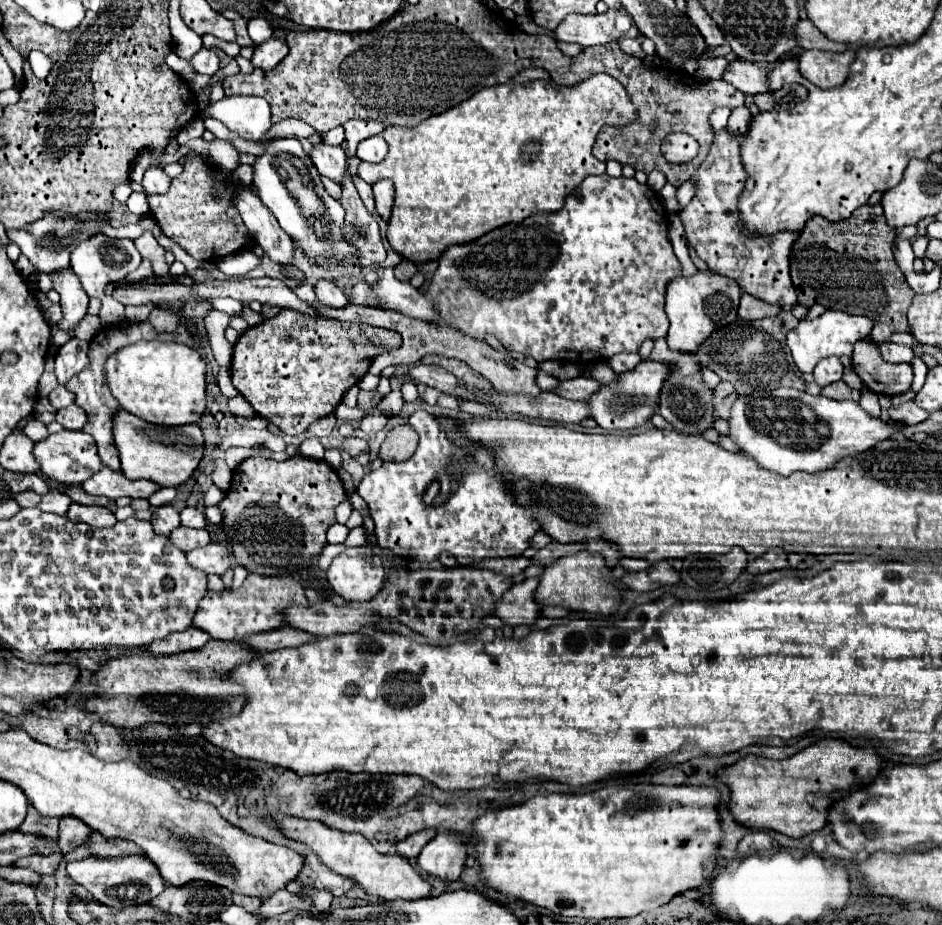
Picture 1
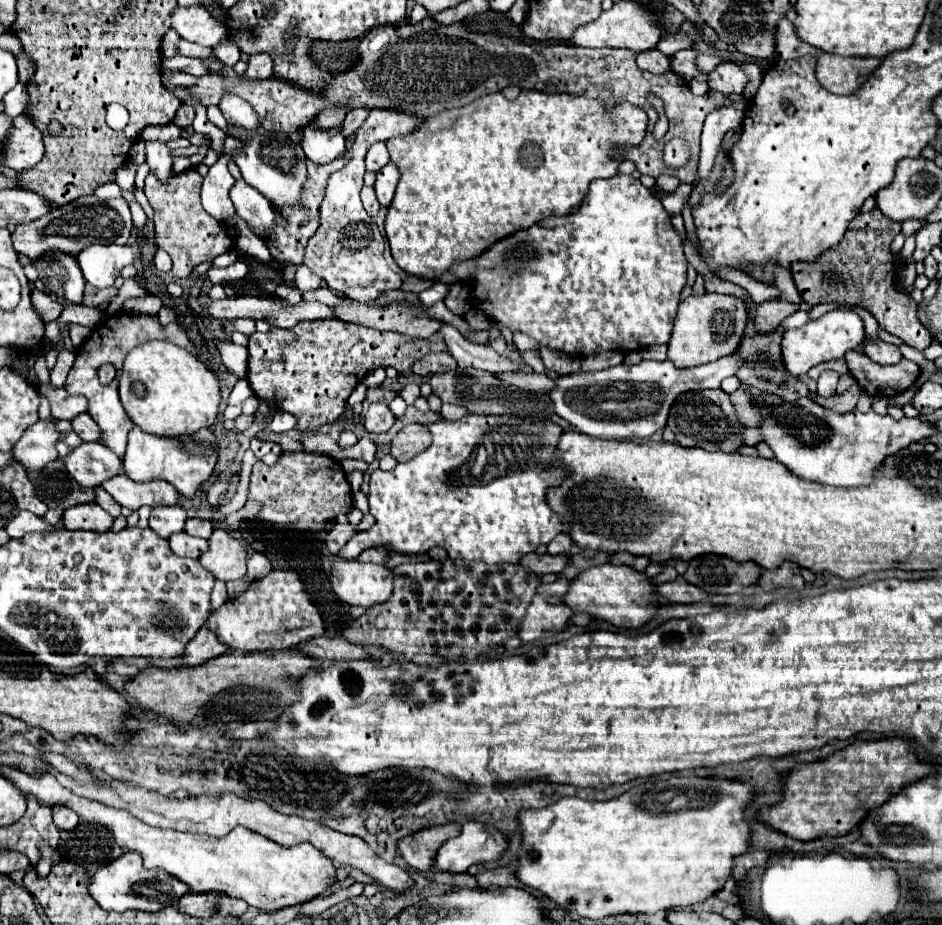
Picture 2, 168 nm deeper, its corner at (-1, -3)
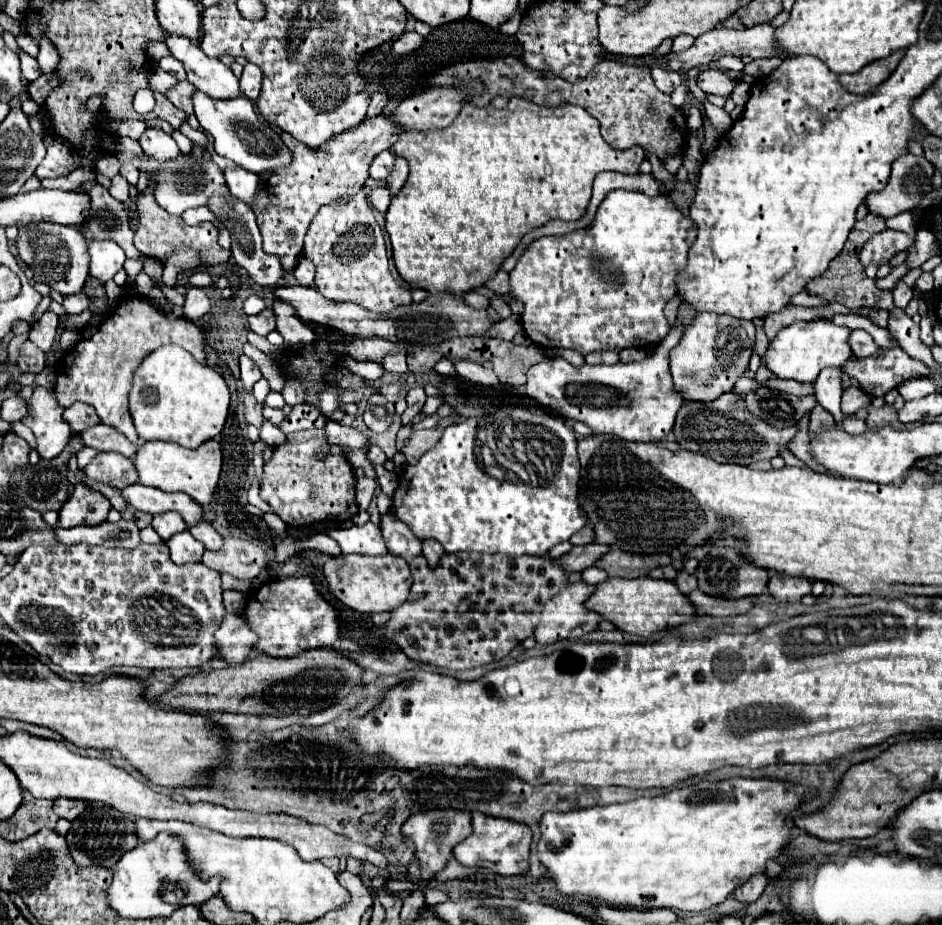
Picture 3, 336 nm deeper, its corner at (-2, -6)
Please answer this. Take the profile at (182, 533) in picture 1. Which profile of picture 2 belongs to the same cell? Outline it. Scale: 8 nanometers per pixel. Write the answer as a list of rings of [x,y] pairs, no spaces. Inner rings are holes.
[[[185,531],[171,535],[169,543],[171,543],[171,549],[173,549],[175,555],[179,555],[179,557],[191,557],[191,559],[197,559],[209,547],[209,543],[205,539],[187,535]]]

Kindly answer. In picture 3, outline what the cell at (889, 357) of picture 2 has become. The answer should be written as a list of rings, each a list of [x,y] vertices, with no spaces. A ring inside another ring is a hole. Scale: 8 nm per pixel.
[[[854,330],[848,338],[848,344],[856,358],[868,358],[868,356],[876,356],[882,352],[880,346],[872,340],[872,336],[864,330]]]

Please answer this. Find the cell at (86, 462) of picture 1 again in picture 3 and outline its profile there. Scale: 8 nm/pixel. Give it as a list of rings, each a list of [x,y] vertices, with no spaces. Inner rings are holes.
[[[100,452],[86,468],[84,472],[94,478],[102,480],[114,488],[124,488],[130,484],[136,484],[136,468],[132,466],[132,460],[116,454],[116,452]]]

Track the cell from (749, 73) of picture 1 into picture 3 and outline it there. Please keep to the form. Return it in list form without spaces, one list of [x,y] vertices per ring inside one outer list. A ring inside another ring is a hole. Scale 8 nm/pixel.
[[[704,70],[698,74],[698,86],[704,94],[716,94],[716,96],[730,96],[736,82],[730,80],[720,70]]]

